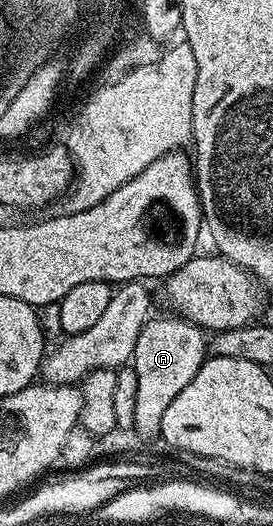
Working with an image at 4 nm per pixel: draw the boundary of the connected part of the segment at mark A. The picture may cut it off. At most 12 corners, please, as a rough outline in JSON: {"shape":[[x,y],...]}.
{"shape":[[150,317],[135,340],[133,430],[160,435],[163,412],[207,357],[201,327]]}

